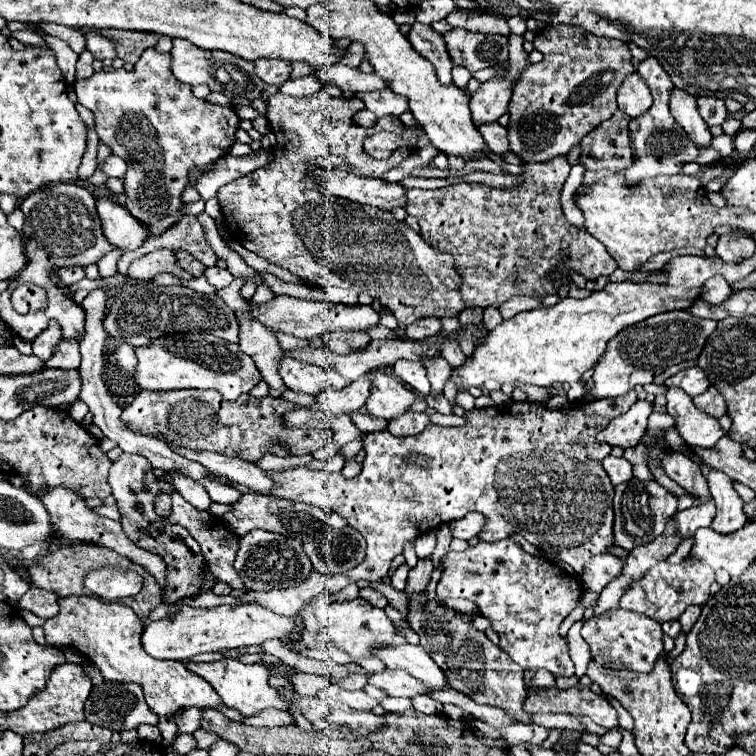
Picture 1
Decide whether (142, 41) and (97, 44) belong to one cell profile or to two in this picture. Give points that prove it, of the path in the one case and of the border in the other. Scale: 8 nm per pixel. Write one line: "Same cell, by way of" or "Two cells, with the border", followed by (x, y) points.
Two cells, with the border (84, 34), (95, 32), (110, 39), (115, 46), (118, 57)

